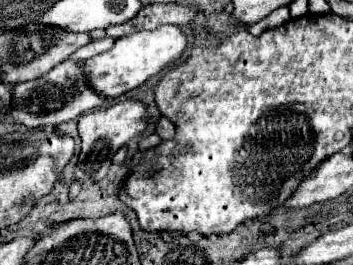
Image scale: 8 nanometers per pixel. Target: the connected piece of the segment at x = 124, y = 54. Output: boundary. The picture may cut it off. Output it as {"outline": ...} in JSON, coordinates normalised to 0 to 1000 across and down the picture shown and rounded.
{"outline":[[[456,94],[433,117],[388,117],[377,132],[343,140],[326,170],[235,238],[235,298],[246,321],[292,366],[337,366],[394,321],[405,321],[428,283],[445,283],[473,245],[496,238],[524,185],[524,125],[507,94]]]}

